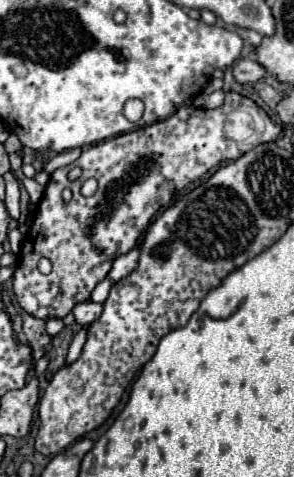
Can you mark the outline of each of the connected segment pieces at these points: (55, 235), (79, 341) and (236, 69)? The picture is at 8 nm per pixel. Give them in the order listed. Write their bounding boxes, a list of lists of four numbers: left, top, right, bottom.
[[13,92,253,320],[67,328,87,366],[233,58,267,84]]

